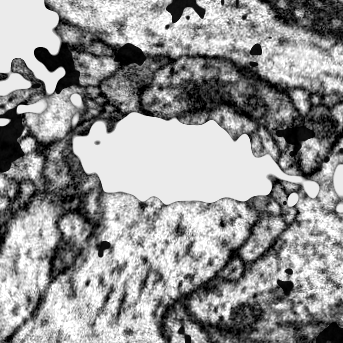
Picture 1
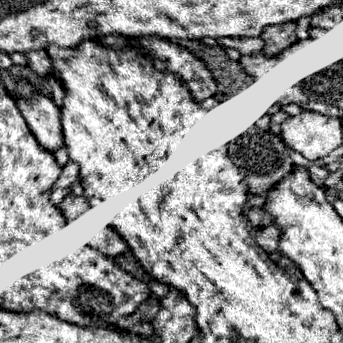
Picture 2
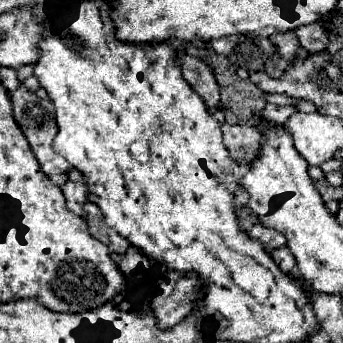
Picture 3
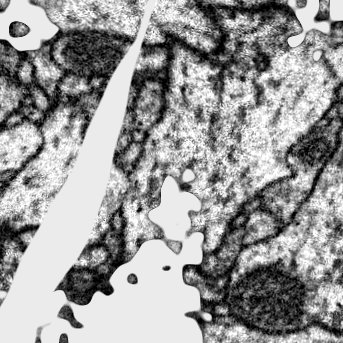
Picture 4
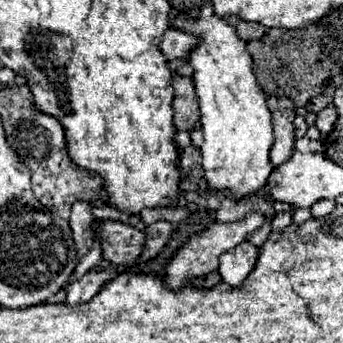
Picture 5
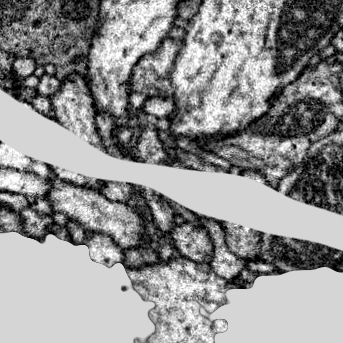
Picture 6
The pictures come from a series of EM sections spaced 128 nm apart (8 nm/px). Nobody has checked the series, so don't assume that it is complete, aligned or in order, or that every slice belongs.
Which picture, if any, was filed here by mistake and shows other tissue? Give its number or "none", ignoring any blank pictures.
none

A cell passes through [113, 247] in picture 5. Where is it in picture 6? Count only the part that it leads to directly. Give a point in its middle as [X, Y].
[192, 242]

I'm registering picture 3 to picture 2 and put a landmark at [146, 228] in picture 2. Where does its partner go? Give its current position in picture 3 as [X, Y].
[143, 227]

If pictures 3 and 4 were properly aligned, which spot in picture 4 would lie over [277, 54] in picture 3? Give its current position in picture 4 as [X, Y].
[51, 55]

